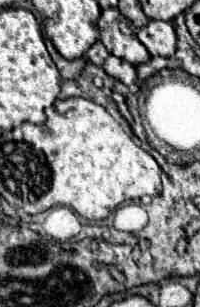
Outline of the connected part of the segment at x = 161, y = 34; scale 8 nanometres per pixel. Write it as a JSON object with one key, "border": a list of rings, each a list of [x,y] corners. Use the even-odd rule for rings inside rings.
{"border":[[[148,21],[148,25],[138,29],[140,43],[150,51],[150,55],[172,57],[176,53],[176,31],[168,21]]]}

